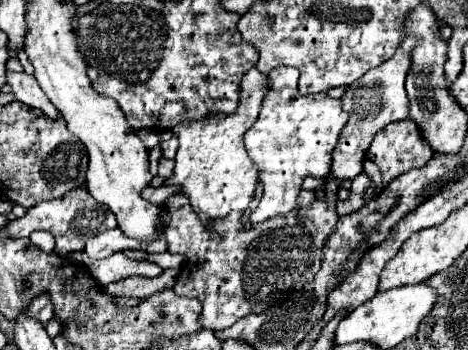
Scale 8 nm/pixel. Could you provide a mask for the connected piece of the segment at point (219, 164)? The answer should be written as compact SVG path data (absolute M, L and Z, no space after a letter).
M251 68L241 78L241 98L235 112L213 112L201 122L181 122L173 128L179 138L179 148L175 156L175 170L165 184L179 184L181 194L187 194L203 222L213 222L233 210L243 212L255 196L255 188L259 186L259 168L251 162L243 146L243 134L255 124L263 104L261 98L269 90L267 86L269 74Z

